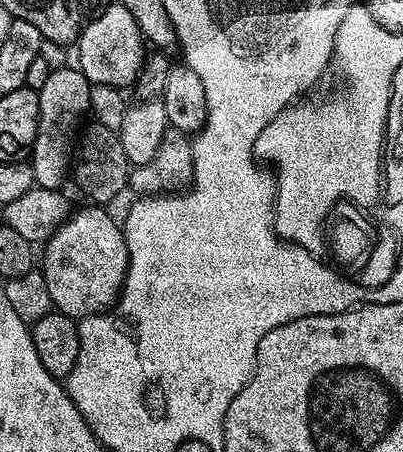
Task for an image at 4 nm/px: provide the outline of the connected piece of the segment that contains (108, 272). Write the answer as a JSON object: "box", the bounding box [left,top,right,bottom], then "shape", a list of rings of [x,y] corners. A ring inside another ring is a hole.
{"box":[40,204,130,319],"shape":[[[87,204],[87,209],[71,212],[69,218],[55,229],[49,241],[45,242],[40,253],[40,271],[44,275],[44,283],[48,283],[48,295],[52,295],[52,303],[57,312],[75,319],[89,317],[92,313],[105,313],[126,284],[126,272],[130,266],[128,249],[124,243],[122,226],[106,214],[105,208],[97,204]]]}

